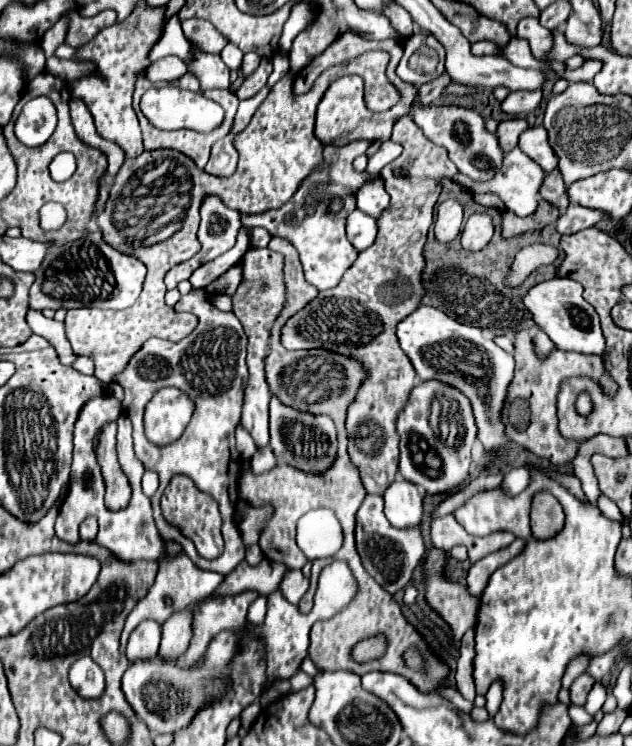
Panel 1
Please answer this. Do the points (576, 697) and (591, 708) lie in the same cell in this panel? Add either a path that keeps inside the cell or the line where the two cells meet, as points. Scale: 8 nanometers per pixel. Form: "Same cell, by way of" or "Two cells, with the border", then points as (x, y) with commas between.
Two cells, with the border (584, 707), (584, 704), (587, 700), (588, 692), (590, 692), (591, 687), (595, 684), (595, 681)

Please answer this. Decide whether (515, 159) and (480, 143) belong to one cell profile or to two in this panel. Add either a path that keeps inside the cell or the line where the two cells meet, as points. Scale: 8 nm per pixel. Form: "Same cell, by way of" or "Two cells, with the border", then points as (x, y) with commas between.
Two cells, with the border (458, 172), (476, 182), (487, 182), (494, 177), (497, 169), (501, 169), (505, 153)

